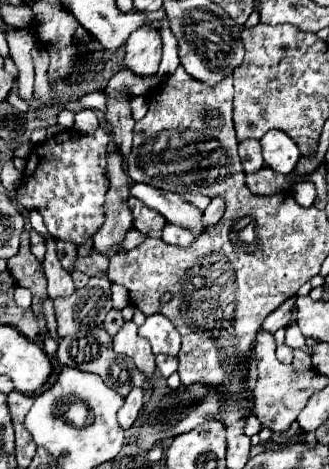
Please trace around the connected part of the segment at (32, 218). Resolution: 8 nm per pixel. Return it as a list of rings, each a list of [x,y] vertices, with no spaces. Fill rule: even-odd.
[[[31,211],[31,213],[27,213],[27,219],[29,219],[29,225],[31,225],[37,233],[41,233],[43,237],[51,237],[49,231],[47,231],[47,227],[45,227],[45,223],[43,223],[43,217],[41,217],[39,211]]]

